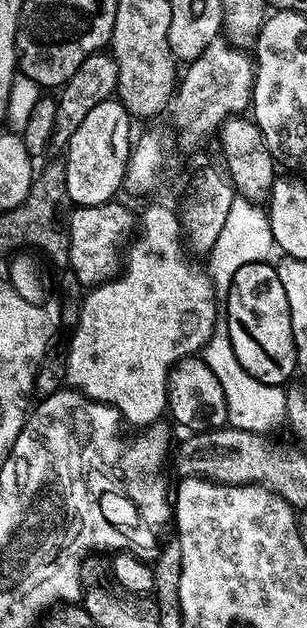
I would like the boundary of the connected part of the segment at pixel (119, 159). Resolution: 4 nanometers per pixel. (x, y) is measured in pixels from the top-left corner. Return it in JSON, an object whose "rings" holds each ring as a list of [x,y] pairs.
{"rings":[[[113,97],[94,105],[82,125],[74,129],[66,154],[68,160],[62,163],[66,173],[68,195],[76,207],[89,207],[111,203],[117,198],[116,190],[124,187],[124,177],[128,174],[128,161],[134,150],[132,144],[133,116],[129,115],[119,98]]]}

